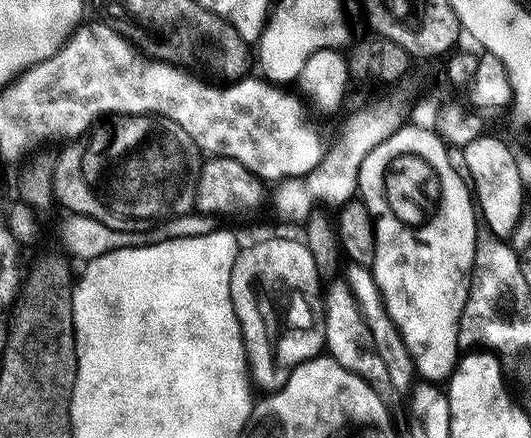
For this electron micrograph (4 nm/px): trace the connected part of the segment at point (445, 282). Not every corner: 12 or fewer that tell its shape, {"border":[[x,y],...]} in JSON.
{"border":[[438,131],[360,166],[369,267],[424,381],[461,359],[477,205]]}

